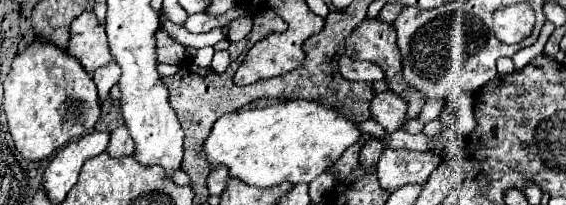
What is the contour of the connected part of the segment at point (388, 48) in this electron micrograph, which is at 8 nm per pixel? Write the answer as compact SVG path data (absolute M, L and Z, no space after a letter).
M365 18L365 20L347 36L345 48L347 48L345 54L347 54L349 58L353 58L353 60L369 60L369 62L373 62L373 64L377 64L377 66L381 66L381 68L385 70L385 80L389 82L391 92L401 94L401 96L407 98L407 102L409 102L409 114L407 114L409 120L415 118L415 116L421 112L421 108L423 108L423 104L425 104L425 98L423 98L423 94L421 94L419 90L415 90L413 86L409 86L409 84L403 80L403 60L401 60L401 52L399 52L399 48L397 48L397 38L395 38L395 28L393 28L393 24L385 24L385 22L377 20L377 18Z

